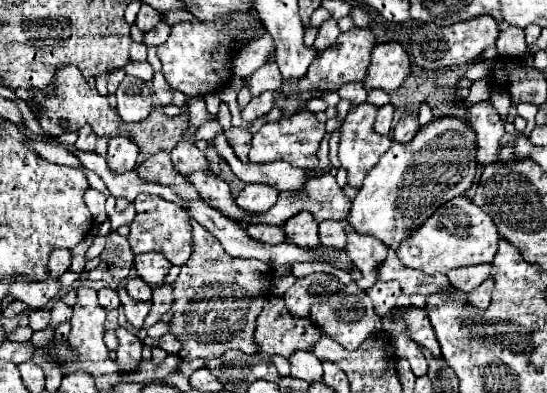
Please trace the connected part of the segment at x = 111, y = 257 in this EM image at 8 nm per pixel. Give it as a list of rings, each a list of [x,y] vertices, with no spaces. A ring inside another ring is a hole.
[[[110,232],[106,236],[106,248],[100,254],[100,268],[88,274],[88,278],[104,280],[104,282],[124,282],[130,276],[130,268],[134,264],[134,252],[124,236],[118,232]]]

